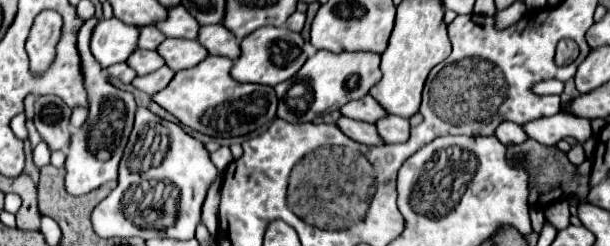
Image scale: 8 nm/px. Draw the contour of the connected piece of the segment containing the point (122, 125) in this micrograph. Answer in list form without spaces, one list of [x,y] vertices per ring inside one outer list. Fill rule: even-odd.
[[[93,17],[79,29],[79,35],[77,35],[77,49],[83,61],[83,75],[85,75],[83,81],[87,81],[87,95],[91,97],[91,105],[89,105],[87,121],[81,125],[77,133],[71,135],[69,151],[65,159],[65,181],[83,181],[83,187],[99,187],[107,181],[117,179],[117,165],[121,161],[129,133],[133,129],[133,117],[137,109],[133,95],[113,87],[107,81],[107,75],[103,73],[95,57],[91,55],[89,41],[91,41],[91,33],[95,25],[97,25],[97,19]]]

